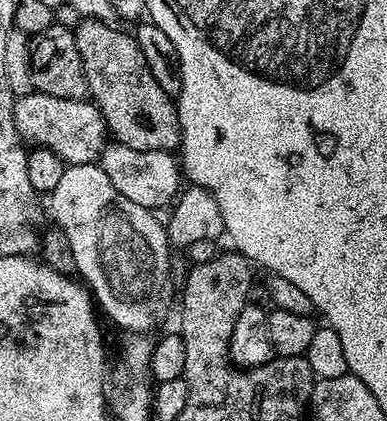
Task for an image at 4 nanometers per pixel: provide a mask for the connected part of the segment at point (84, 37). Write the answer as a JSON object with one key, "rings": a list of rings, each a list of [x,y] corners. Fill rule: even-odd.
{"rings":[[[85,17],[74,29],[91,100],[100,109],[109,134],[119,144],[134,147],[134,151],[172,153],[180,144],[180,120],[175,100],[162,91],[158,79],[150,75],[146,55],[142,55],[135,36],[116,27]]]}

